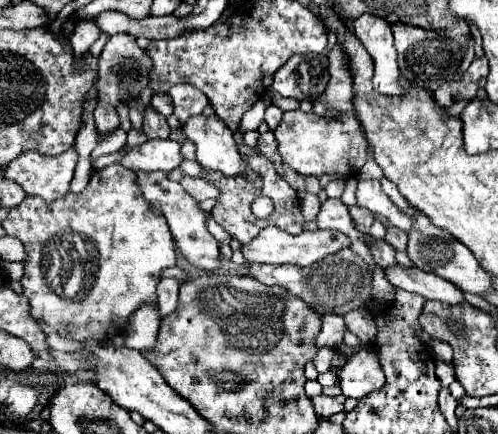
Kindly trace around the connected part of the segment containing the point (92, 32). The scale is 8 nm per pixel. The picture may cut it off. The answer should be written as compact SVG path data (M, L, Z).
M91 20L81 21L75 24L70 42L73 48L74 62L82 64L84 53L99 38L100 29Z

